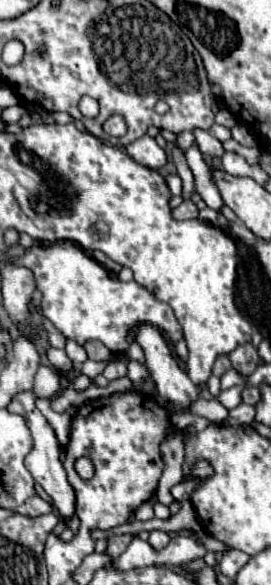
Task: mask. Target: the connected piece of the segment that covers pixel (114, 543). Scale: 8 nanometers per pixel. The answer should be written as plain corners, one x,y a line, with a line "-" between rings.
110,536
108,538
108,548
106,548
106,552
110,554
110,556
118,556
118,554
122,554
122,550
130,544
130,540
132,540
132,536

